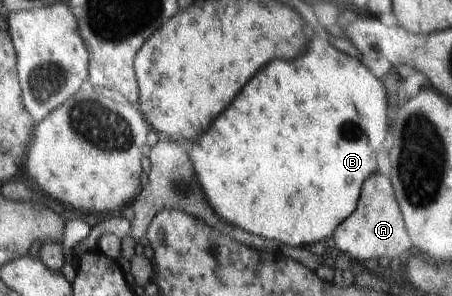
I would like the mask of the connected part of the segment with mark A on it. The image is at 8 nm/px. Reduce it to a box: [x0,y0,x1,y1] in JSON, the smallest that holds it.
[334,173,415,266]

